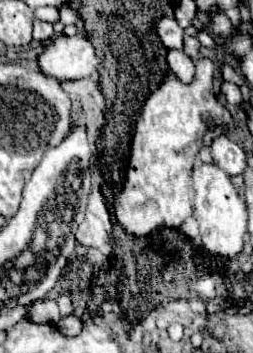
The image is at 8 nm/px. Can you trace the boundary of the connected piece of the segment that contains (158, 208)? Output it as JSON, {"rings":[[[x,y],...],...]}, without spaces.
{"rings":[[[206,58],[196,62],[196,74],[190,84],[178,82],[172,74],[152,92],[134,126],[126,180],[112,200],[112,218],[126,234],[136,238],[150,236],[162,228],[178,228],[192,214],[192,164],[202,144],[202,114],[210,114],[220,124],[230,124],[228,110],[212,92],[214,64]]]}

